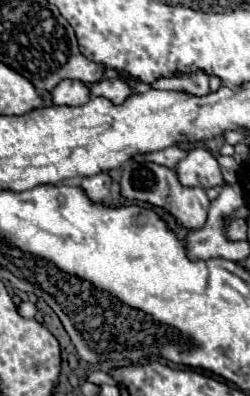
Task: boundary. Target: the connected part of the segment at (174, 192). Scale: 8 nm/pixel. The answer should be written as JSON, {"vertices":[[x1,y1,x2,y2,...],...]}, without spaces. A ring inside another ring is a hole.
{"vertices":[[127,161,123,165,119,185,121,185,121,195,127,201,143,201,143,203,149,203,153,207,161,207,167,213,171,213,175,217,177,225,183,227,183,229,197,231,207,221,207,211,211,207,211,201,209,201,205,189,201,189,201,187,195,187,195,189,181,187,181,183,177,181,177,175,175,175,173,169,161,167,157,163,135,163,135,161]]}

